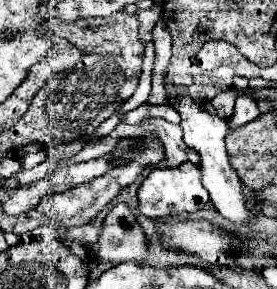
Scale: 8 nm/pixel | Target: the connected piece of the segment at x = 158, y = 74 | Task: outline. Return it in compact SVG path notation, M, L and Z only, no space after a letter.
M158 22L154 26L152 42L156 48L156 58L154 58L154 70L152 70L152 96L148 102L160 104L160 102L164 102L164 100L160 100L160 94L166 94L164 86L162 86L162 78L166 74L166 66L168 66L168 58L170 58L170 44L172 44L172 36L170 36L168 28L164 28L164 22Z

